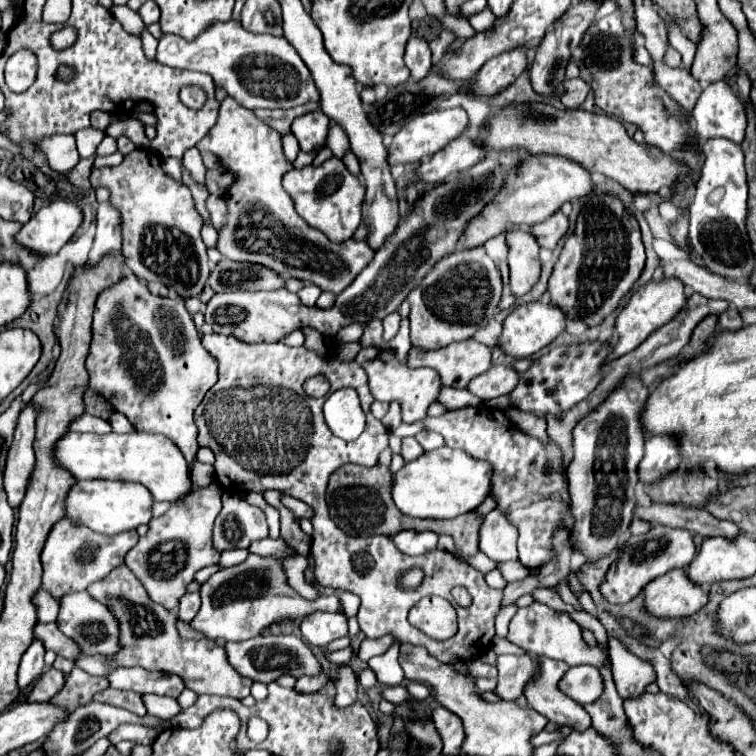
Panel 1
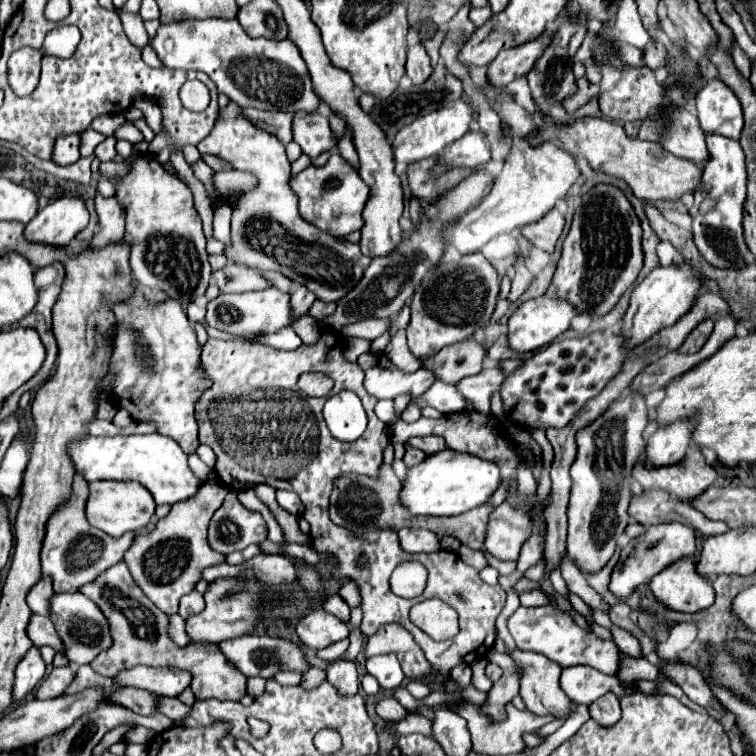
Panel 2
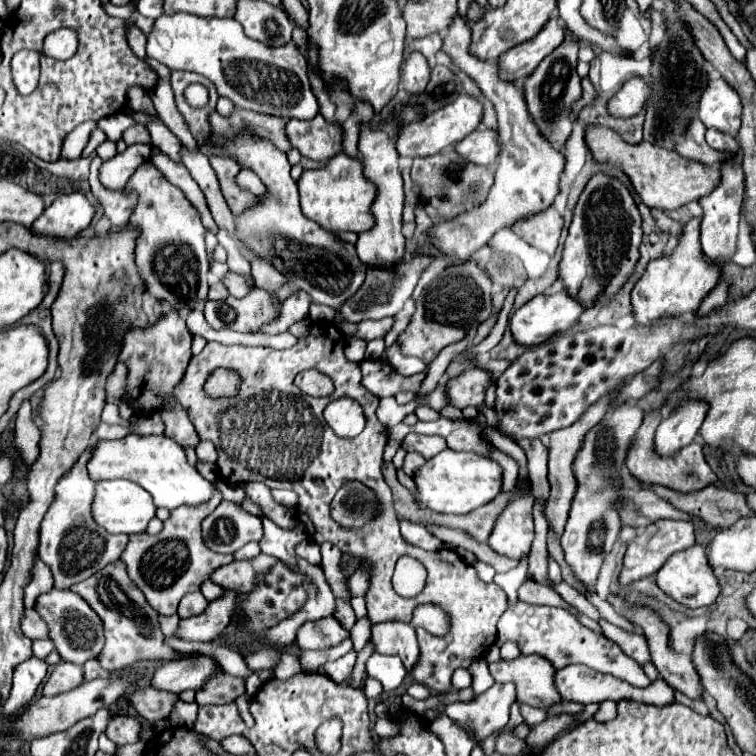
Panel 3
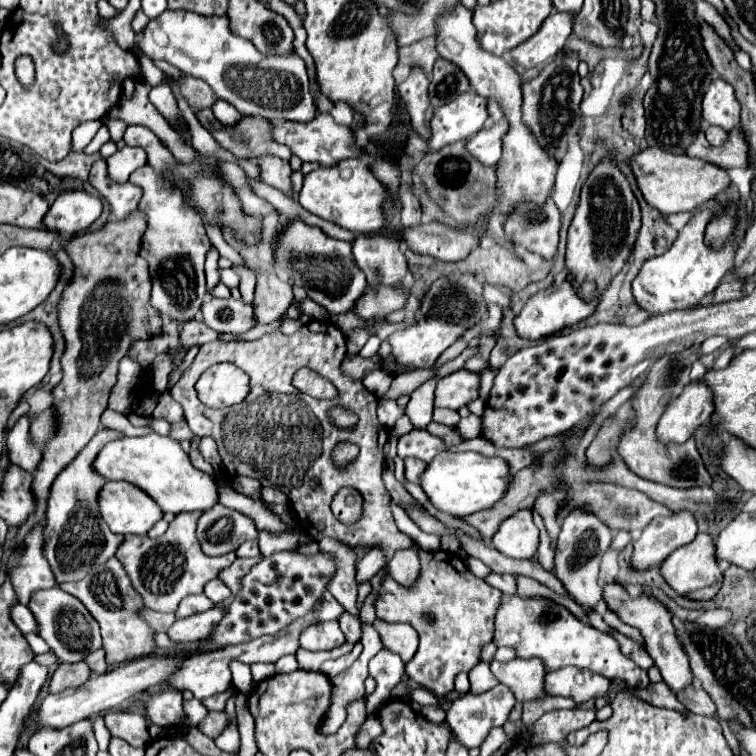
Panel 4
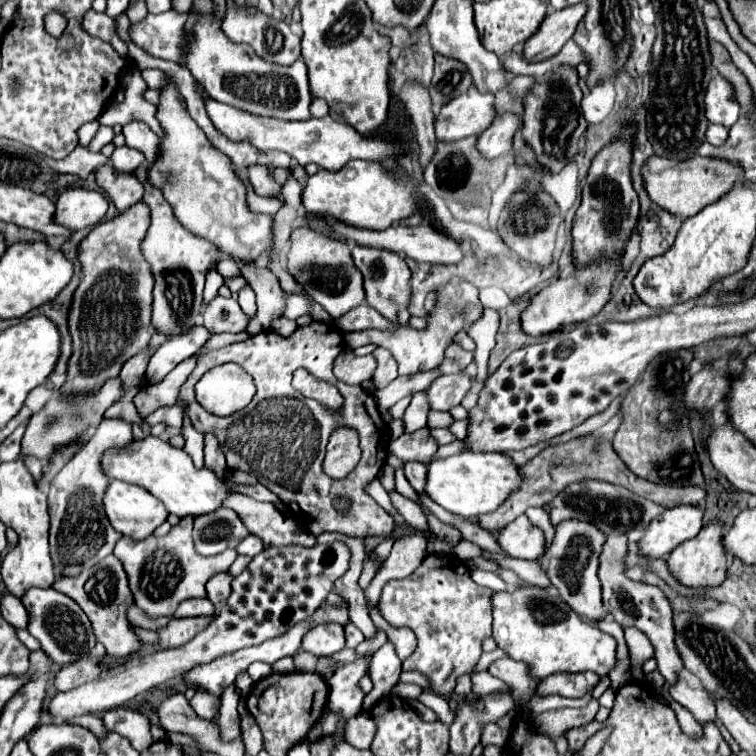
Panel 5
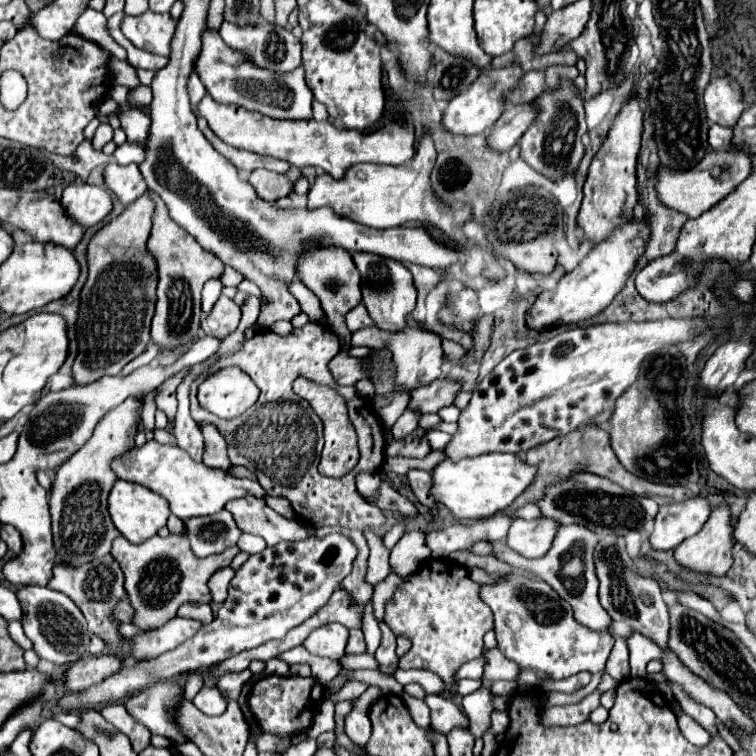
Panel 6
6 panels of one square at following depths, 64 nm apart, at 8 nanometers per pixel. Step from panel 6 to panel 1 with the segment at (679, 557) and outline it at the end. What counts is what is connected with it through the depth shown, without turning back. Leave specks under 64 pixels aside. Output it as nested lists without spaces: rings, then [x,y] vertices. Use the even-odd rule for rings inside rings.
[[[672,570],[652,580],[642,594],[644,610],[654,618],[686,618],[708,602],[706,590],[692,584],[686,570]]]

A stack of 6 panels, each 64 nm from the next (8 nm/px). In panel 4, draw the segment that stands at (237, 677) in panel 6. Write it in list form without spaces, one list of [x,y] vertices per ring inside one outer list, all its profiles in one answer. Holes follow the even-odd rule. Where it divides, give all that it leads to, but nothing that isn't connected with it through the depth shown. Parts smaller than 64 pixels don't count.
[[[234,696],[228,700],[226,712],[230,714],[230,724],[228,728],[216,738],[215,744],[221,750],[237,755],[240,750],[240,734],[238,731],[238,722],[236,716],[234,716]]]

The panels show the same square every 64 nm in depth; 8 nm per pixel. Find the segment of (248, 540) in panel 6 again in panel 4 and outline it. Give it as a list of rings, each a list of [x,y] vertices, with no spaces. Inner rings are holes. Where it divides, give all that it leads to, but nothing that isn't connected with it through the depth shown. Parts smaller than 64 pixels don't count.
[[[246,540],[238,550],[236,550],[238,558],[252,558],[252,556],[260,556],[258,550],[258,540]]]

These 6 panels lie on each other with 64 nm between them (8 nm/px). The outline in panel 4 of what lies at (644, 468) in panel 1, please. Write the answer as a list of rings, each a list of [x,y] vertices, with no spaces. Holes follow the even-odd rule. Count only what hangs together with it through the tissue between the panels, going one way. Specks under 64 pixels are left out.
[[[702,380],[690,382],[684,392],[672,400],[658,422],[658,440],[662,444],[684,444],[698,426],[702,426],[714,412],[712,392]]]

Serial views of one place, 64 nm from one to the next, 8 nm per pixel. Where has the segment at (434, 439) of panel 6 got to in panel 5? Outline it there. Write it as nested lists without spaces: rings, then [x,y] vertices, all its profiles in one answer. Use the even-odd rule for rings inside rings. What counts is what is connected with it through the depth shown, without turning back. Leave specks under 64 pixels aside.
[[[430,428],[430,434],[436,438],[438,444],[450,444],[450,442],[454,442],[454,434],[448,428]]]

